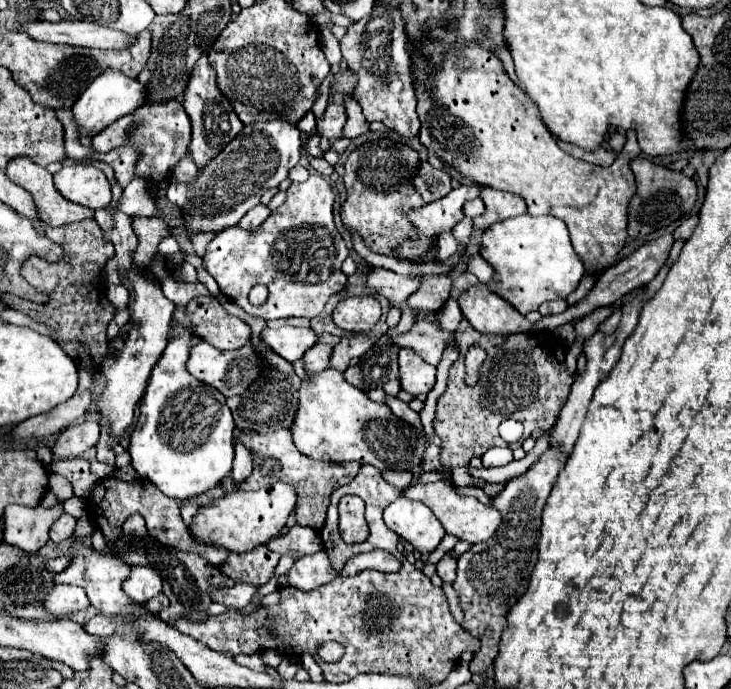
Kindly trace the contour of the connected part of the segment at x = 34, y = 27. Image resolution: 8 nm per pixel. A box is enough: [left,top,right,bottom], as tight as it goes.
[19,21,135,49]

